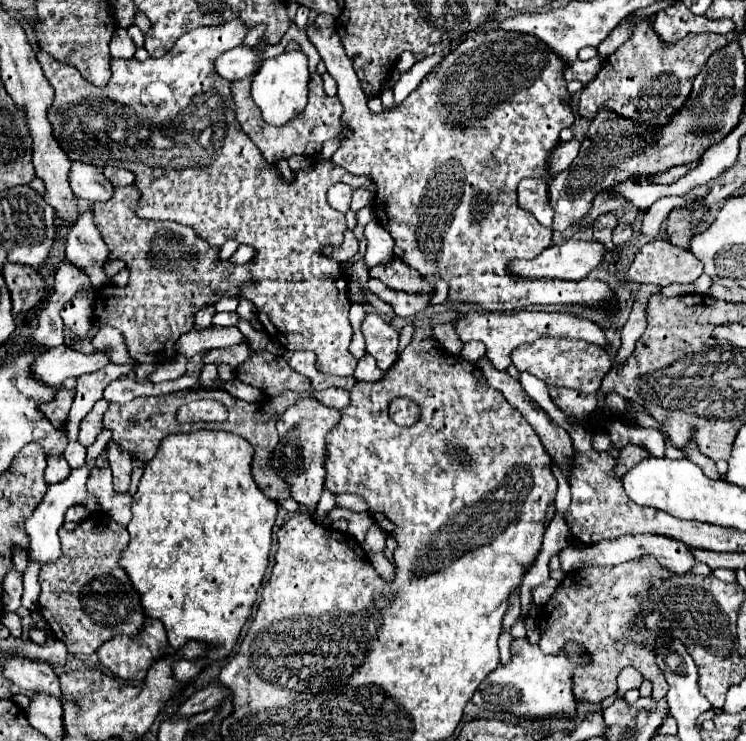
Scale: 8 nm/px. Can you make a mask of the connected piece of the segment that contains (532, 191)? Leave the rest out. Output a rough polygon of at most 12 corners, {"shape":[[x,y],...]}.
{"shape":[[525,178],[517,190],[519,206],[551,228],[553,208],[547,178]]}

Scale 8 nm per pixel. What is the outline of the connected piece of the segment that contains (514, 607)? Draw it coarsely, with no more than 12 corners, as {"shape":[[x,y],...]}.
{"shape":[[519,592],[509,596],[509,612],[505,614],[503,628],[509,630],[521,614]]}

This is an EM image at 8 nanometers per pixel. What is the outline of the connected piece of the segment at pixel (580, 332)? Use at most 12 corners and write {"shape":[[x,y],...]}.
{"shape":[[467,312],[463,344],[479,340],[497,370],[539,336],[605,344],[603,330],[571,314]]}

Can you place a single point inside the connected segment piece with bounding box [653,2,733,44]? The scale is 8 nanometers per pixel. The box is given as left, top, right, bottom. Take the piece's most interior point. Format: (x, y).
(676, 22)

